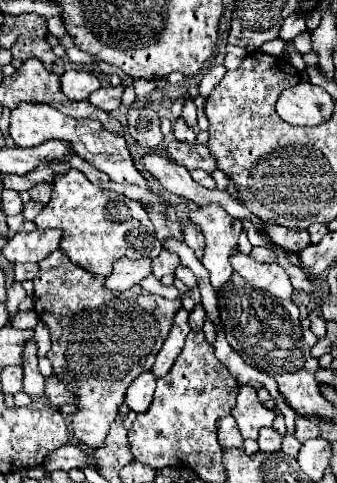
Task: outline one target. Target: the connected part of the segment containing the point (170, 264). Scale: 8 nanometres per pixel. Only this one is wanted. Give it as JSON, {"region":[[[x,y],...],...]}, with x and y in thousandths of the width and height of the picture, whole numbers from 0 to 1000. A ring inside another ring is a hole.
{"region":[[[487,516],[463,536],[451,536],[451,569],[463,578],[481,578],[487,569],[510,569],[528,549],[534,549],[528,528]]]}

